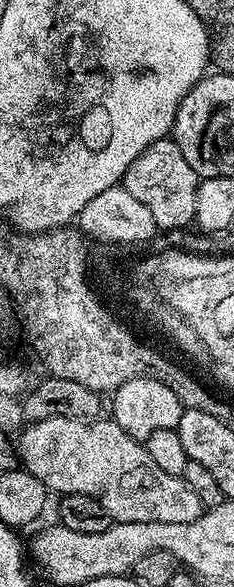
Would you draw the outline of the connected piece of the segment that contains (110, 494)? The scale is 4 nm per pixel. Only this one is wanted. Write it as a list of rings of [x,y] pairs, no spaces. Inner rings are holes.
[[[54,417],[53,419],[45,419],[44,421],[33,421],[26,426],[20,437],[17,437],[17,457],[41,484],[47,489],[52,489],[56,495],[64,495],[72,493],[73,495],[87,495],[90,499],[95,499],[97,503],[101,503],[105,507],[105,511],[111,517],[112,522],[124,521],[125,523],[193,523],[193,519],[197,519],[204,511],[204,505],[201,499],[197,499],[197,493],[193,491],[193,487],[189,487],[182,477],[177,475],[169,475],[166,471],[161,471],[161,467],[157,467],[157,463],[153,463],[153,459],[149,459],[149,451],[146,444],[142,441],[134,441],[125,431],[121,431],[121,427],[114,419],[95,419],[88,423],[86,420],[78,421],[77,419],[65,419],[64,417]]]

